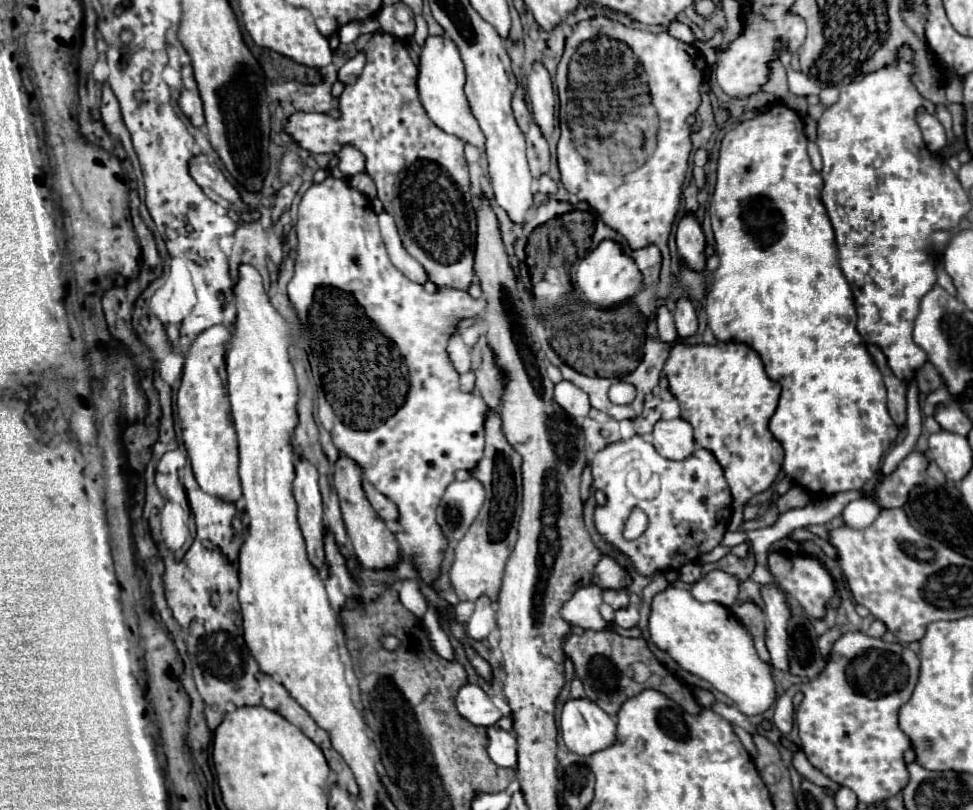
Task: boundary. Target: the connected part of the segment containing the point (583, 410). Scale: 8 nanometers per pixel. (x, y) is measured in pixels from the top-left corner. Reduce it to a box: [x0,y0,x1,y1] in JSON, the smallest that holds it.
[555,381,591,417]

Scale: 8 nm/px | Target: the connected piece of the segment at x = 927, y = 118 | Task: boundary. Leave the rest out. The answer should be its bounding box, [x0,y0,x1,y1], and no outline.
[917,107,947,153]

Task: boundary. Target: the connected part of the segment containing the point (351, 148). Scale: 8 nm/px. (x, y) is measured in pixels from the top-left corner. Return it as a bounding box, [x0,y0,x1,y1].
[339,145,365,175]

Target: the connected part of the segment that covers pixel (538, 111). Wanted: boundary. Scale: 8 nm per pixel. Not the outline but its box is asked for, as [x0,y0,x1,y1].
[527,61,555,135]

